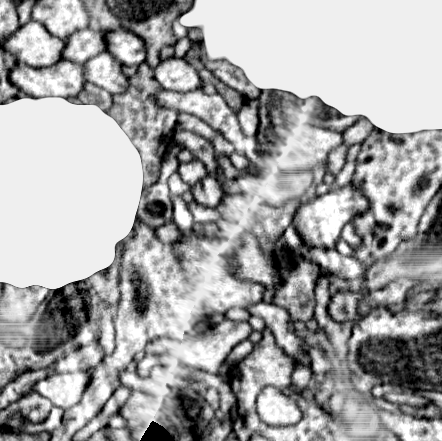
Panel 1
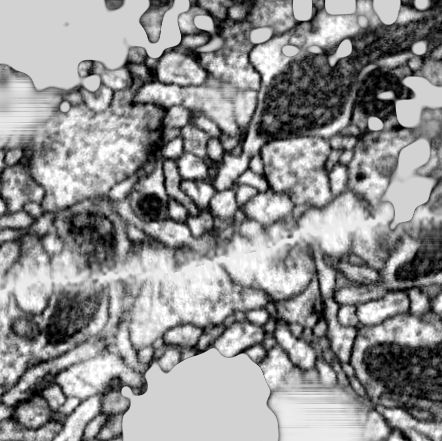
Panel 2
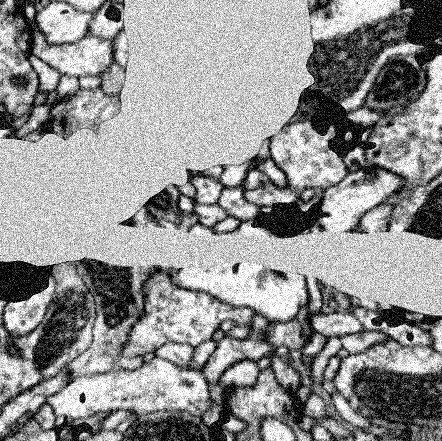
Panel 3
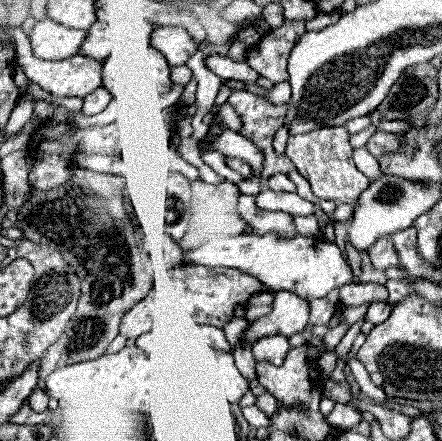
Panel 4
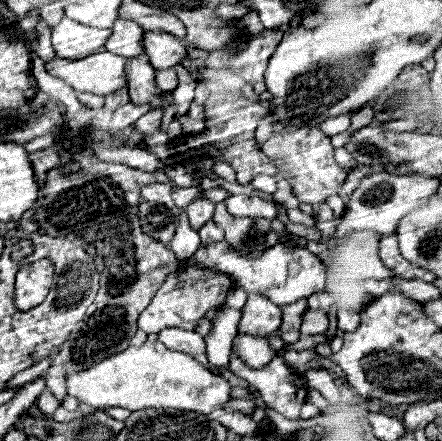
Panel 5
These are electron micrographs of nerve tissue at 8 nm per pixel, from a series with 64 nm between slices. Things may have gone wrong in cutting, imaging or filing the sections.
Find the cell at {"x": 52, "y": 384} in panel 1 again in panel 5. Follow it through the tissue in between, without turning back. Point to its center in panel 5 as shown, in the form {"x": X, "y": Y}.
{"x": 151, "y": 377}

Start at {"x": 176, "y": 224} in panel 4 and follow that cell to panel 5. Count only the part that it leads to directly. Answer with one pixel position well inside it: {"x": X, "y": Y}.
{"x": 159, "y": 216}

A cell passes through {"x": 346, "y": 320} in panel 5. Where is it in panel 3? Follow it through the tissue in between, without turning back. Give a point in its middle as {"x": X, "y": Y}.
{"x": 356, "y": 344}

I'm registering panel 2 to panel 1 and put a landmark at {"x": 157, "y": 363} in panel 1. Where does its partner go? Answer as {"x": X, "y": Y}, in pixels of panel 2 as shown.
{"x": 168, "y": 351}

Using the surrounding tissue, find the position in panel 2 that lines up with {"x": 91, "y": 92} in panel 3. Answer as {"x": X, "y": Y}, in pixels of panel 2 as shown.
{"x": 78, "y": 110}

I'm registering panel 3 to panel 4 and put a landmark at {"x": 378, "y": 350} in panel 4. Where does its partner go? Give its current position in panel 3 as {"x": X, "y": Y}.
{"x": 354, "y": 377}

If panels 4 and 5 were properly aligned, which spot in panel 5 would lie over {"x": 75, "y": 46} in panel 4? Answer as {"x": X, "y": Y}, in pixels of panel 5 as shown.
{"x": 90, "y": 43}

